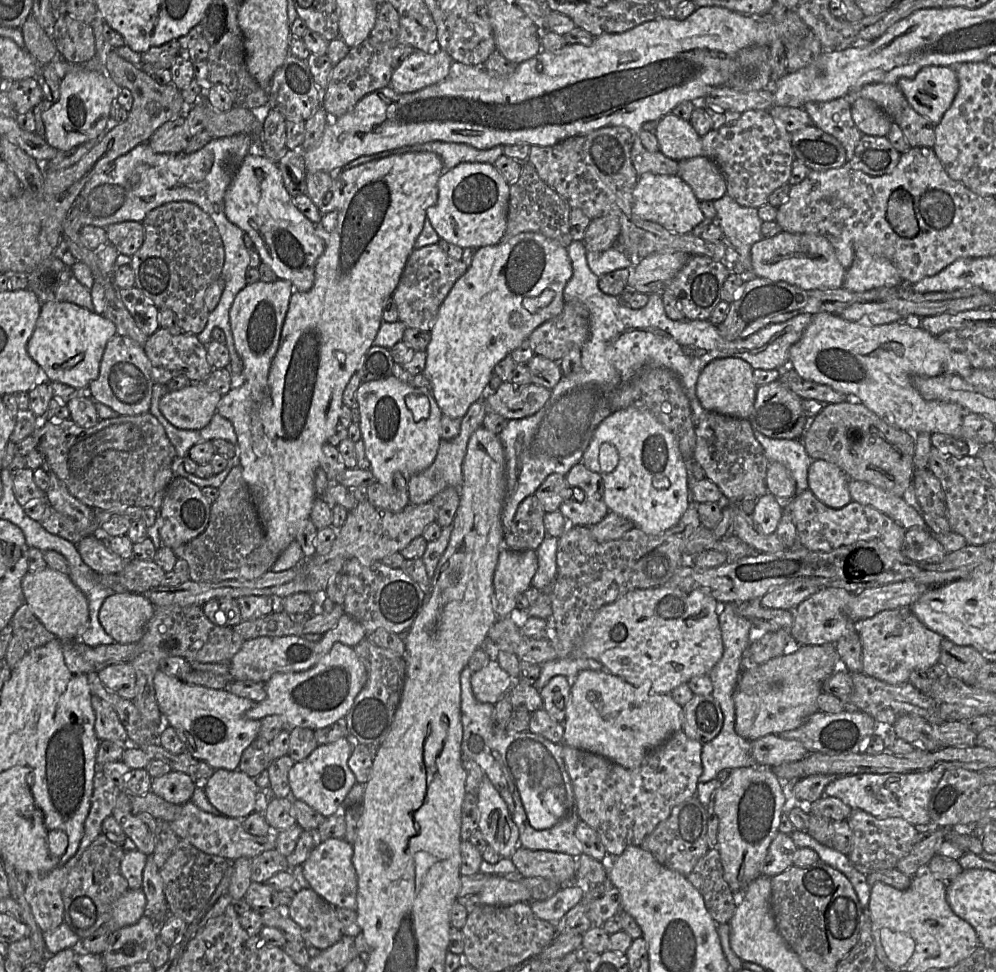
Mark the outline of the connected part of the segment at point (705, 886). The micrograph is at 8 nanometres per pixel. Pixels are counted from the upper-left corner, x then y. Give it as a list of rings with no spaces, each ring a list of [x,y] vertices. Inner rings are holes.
[[[709,849],[686,878],[703,896],[714,921],[717,924],[730,922],[739,903],[739,896],[732,892],[724,878],[718,849]]]

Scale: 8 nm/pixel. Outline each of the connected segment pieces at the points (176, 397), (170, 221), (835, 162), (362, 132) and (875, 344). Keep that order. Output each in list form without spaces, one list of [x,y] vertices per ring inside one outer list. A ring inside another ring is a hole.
[[[192,382],[180,390],[165,393],[159,409],[176,428],[199,430],[210,422],[222,396],[201,383]]]
[[[169,202],[151,210],[141,222],[145,238],[139,250],[131,256],[130,266],[135,275],[135,285],[159,309],[173,311],[182,334],[198,335],[207,324],[210,311],[204,298],[211,283],[220,277],[225,261],[223,241],[211,217],[196,204]]]
[[[815,126],[791,132],[791,146],[796,160],[811,170],[826,171],[840,168],[849,161],[839,140]]]
[[[704,6],[697,8],[685,20],[675,18],[659,18],[652,21],[644,22],[628,31],[619,34],[604,34],[593,40],[590,45],[567,44],[555,52],[541,50],[536,56],[517,64],[513,73],[506,78],[495,78],[490,76],[482,66],[465,66],[459,73],[452,73],[445,80],[435,83],[412,93],[397,93],[390,86],[378,89],[364,96],[357,104],[347,113],[339,118],[331,118],[318,144],[304,153],[302,153],[304,164],[307,171],[339,173],[342,167],[347,163],[362,157],[379,152],[400,148],[403,146],[412,146],[415,144],[424,144],[433,141],[462,143],[470,145],[476,149],[489,149],[497,145],[516,145],[529,144],[539,146],[551,146],[565,139],[584,135],[591,131],[607,126],[626,127],[635,136],[639,136],[641,144],[650,152],[659,150],[657,137],[654,133],[645,131],[643,125],[649,121],[660,120],[662,117],[671,114],[673,108],[682,102],[701,102],[710,90],[716,87],[726,85],[730,76],[736,71],[736,59],[741,51],[752,46],[769,45],[776,39],[780,39],[775,25],[769,18],[757,18],[731,11],[724,7]]]
[[[828,312],[817,313],[802,337],[790,348],[789,364],[803,379],[827,385],[838,392],[855,396],[888,424],[913,434],[927,432],[941,433],[963,439],[962,420],[966,410],[951,402],[925,400],[912,384],[914,376],[937,377],[958,375],[968,377],[974,370],[968,358],[951,350],[917,323],[905,319],[884,325],[871,326],[843,319]]]

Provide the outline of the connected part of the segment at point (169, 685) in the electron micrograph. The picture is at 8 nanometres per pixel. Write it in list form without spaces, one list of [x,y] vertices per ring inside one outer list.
[[[160,670],[155,674],[154,688],[161,713],[186,745],[187,753],[197,761],[206,762],[214,770],[238,770],[243,752],[258,738],[260,721],[246,717],[246,712],[257,703],[247,698],[238,697],[224,689],[216,690],[205,686],[187,684]]]

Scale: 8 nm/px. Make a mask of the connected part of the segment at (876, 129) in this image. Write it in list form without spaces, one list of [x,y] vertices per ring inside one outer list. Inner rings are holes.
[[[858,98],[852,102],[852,119],[866,135],[885,137],[894,121],[873,101]]]

